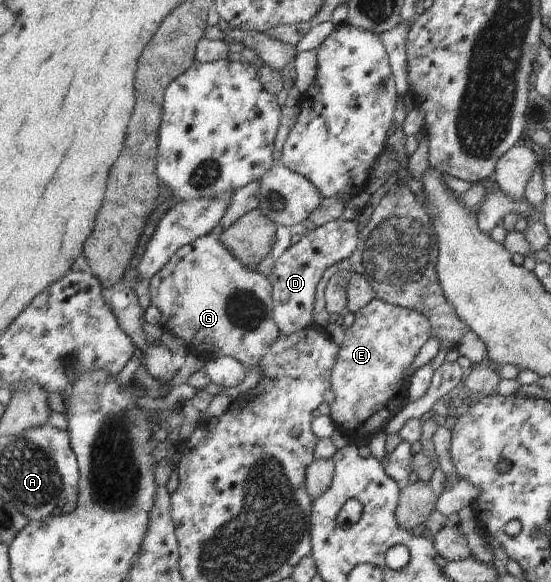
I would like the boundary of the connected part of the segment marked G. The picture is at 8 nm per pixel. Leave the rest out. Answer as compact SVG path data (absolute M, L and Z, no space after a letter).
M208 234L207 236L193 241L193 243L188 244L186 247L181 247L181 249L173 255L169 263L163 267L163 270L150 280L149 284L150 304L157 307L163 315L161 328L166 332L182 337L188 343L188 349L190 351L192 350L193 353L197 353L197 355L201 355L201 357L205 359L211 359L216 356L230 356L237 359L249 369L257 366L262 361L266 352L275 344L275 341L279 338L281 333L278 324L274 321L274 287L271 281L267 276L263 275L263 273L247 269L246 265L241 264L241 261L238 261L233 256L233 253L222 245L221 241L219 241L219 237L217 238L215 235Z

